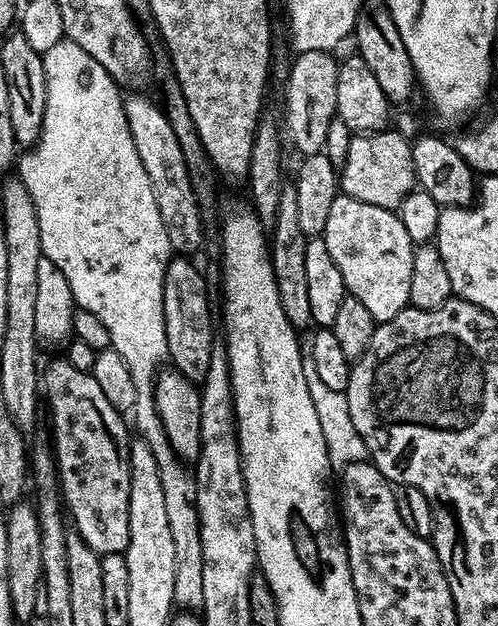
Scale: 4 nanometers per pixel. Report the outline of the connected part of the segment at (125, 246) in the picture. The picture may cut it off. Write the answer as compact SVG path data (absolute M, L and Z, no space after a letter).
M69 40L52 44L52 48L48 48L48 52L42 55L42 63L44 64L44 80L46 81L42 131L33 147L27 149L17 159L16 174L28 188L28 192L32 196L32 204L36 204L36 220L40 220L42 256L50 258L53 264L56 264L56 267L63 272L64 280L68 280L68 285L72 290L75 307L94 313L104 323L104 328L108 328L111 347L116 352L120 352L120 356L124 356L124 364L128 364L128 372L132 372L132 384L136 384L136 392L138 393L138 399L132 411L135 426L133 429L136 434L136 429L138 429L137 437L150 446L156 464L160 468L160 484L164 484L164 509L168 511L168 524L172 528L172 541L176 543L176 592L174 593L174 601L182 608L198 608L201 607L204 600L204 556L202 555L202 541L198 532L196 484L191 471L182 467L185 465L170 447L170 441L162 427L158 410L154 406L154 380L160 367L168 358L168 340L164 336L163 302L164 272L172 257L168 232L164 232L164 220L160 220L160 208L156 208L156 196L152 196L152 184L148 184L148 172L144 172L144 164L140 164L140 155L136 152L136 144L132 144L132 132L128 132L128 122L122 108L123 97L121 92L118 92L119 83L99 62L92 60L92 56L88 56L88 52L84 52L84 48L80 48L80 44Z

